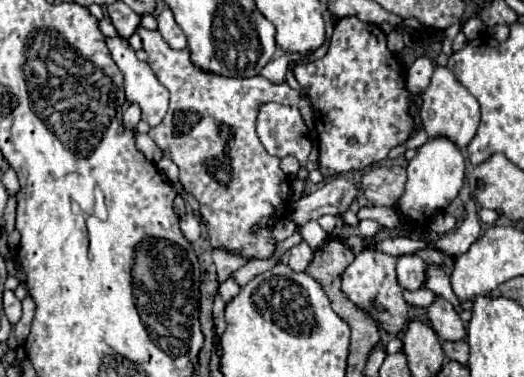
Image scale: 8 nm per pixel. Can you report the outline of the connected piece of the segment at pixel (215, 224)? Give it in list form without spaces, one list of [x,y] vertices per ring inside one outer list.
[[[138,28],[138,36],[144,42],[144,50],[148,54],[148,64],[154,70],[156,78],[170,92],[170,108],[160,126],[152,128],[148,136],[156,142],[164,156],[168,156],[180,168],[180,182],[186,192],[190,192],[200,204],[200,216],[208,228],[212,248],[224,250],[234,256],[242,256],[244,260],[268,260],[276,252],[276,240],[272,238],[272,218],[282,218],[288,212],[290,202],[290,178],[280,168],[280,158],[270,156],[256,136],[254,122],[256,110],[262,102],[280,102],[300,108],[304,122],[312,126],[312,106],[300,92],[292,90],[288,84],[272,84],[262,76],[254,78],[228,78],[222,74],[206,72],[198,68],[190,60],[190,52],[174,52],[158,30],[150,32],[146,28]]]

